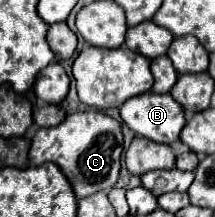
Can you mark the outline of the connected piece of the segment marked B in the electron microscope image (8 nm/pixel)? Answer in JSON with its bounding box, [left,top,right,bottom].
[121,91,185,145]

